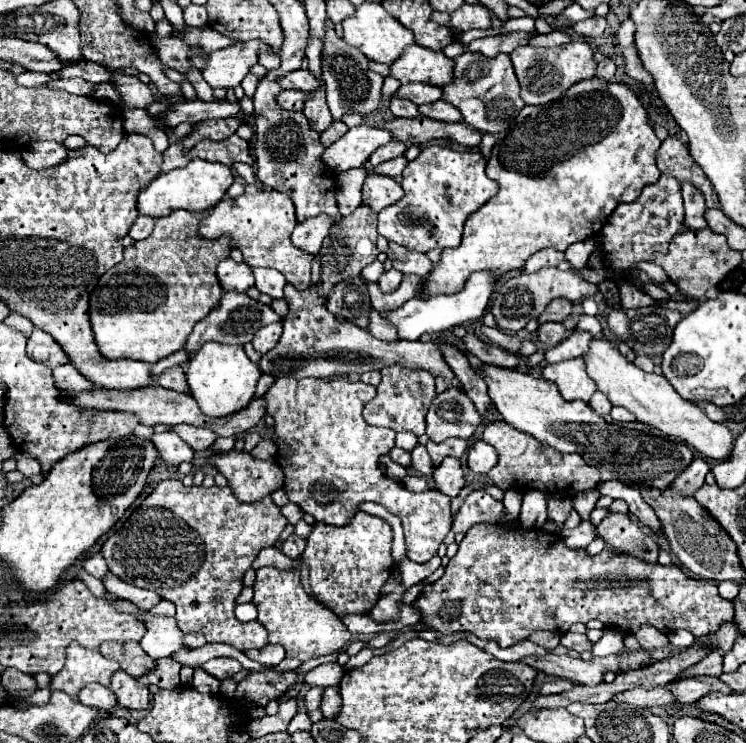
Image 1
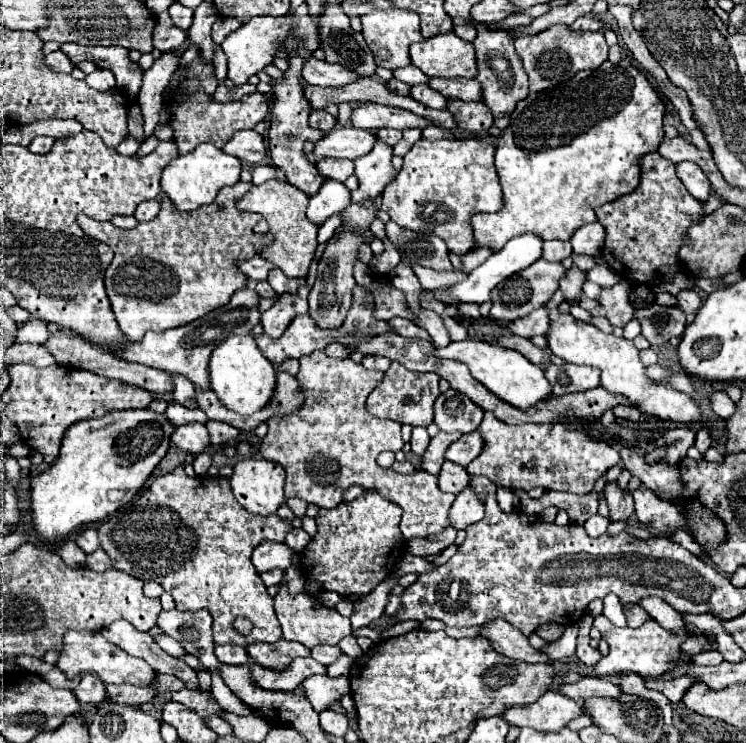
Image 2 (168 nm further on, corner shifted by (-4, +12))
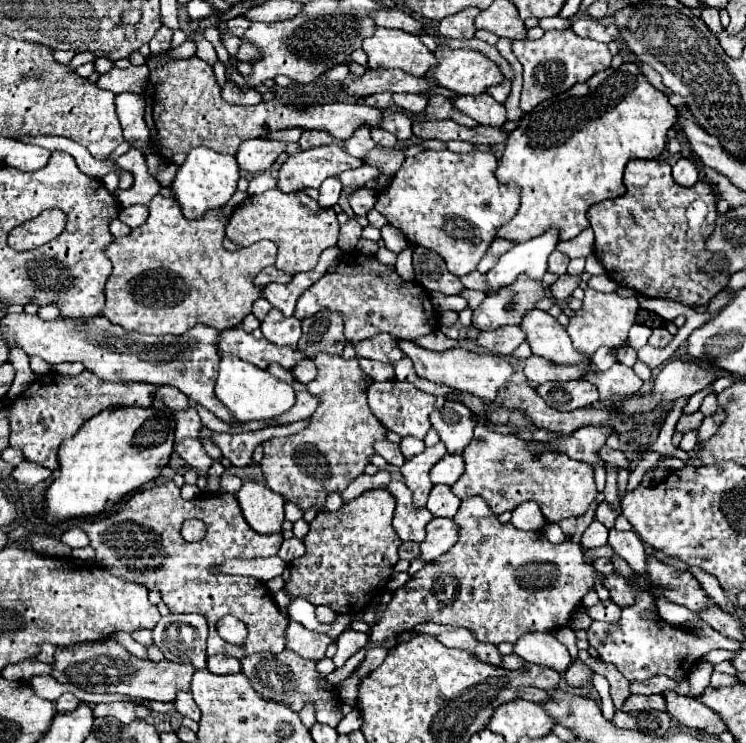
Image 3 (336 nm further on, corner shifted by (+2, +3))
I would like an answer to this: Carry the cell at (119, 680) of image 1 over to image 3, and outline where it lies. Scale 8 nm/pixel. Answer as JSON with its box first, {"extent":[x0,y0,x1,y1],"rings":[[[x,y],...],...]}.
{"extent":[94,703,136,723],"rings":[[[132,703],[94,705],[94,717],[106,717],[106,715],[112,715],[122,723],[132,723],[136,719],[136,707]]]}

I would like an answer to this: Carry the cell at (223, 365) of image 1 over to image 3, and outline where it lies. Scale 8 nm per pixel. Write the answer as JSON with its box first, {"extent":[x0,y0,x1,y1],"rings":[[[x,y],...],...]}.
{"extent":[216,357,296,423],"rings":[[[222,357],[220,375],[216,381],[216,395],[232,411],[232,415],[244,423],[254,419],[274,419],[286,413],[296,403],[292,385],[272,377],[266,369],[240,361],[238,357]]]}

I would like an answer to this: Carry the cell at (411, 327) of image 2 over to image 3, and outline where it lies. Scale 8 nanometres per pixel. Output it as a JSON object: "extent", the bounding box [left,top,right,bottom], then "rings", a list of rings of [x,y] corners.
{"extent":[416,331,458,351],"rings":[[[432,331],[430,335],[424,335],[424,337],[416,339],[416,345],[426,347],[430,351],[446,351],[446,349],[456,347],[458,341],[456,339],[448,339],[442,331]]]}

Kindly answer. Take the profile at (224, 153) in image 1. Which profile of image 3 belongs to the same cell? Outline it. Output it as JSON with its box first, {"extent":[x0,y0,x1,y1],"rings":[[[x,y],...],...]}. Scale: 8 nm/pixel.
{"extent":[236,139,288,173],"rings":[[[252,139],[240,145],[236,153],[236,161],[240,169],[250,173],[260,173],[260,171],[268,171],[282,153],[288,153],[288,143],[284,141]]]}

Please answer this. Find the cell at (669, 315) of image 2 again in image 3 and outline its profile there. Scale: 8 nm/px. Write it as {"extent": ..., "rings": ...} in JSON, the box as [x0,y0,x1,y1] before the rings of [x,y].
{"extent":[648,327,672,347],"rings":[[[658,327],[658,329],[654,329],[654,333],[652,333],[652,337],[650,337],[648,343],[650,343],[652,347],[666,347],[670,341],[672,341],[672,335],[668,333],[668,329]]]}

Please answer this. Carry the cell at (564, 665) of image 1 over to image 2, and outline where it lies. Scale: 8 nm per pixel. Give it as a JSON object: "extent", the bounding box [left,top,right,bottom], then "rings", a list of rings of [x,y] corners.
{"extent":[482,620,552,662],"rings":[[[492,620],[484,626],[482,636],[486,636],[490,640],[490,644],[494,646],[494,650],[498,650],[500,654],[514,658],[514,660],[524,660],[524,662],[552,662],[552,658],[542,652],[536,650],[528,638],[518,632],[516,628],[512,628],[506,620]]]}

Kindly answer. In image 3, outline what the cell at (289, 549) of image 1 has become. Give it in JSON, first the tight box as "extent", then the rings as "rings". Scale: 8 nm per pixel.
{"extent":[278,537,304,563],"rings":[[[296,537],[284,539],[284,543],[282,543],[280,551],[278,551],[278,557],[282,561],[286,561],[286,563],[290,563],[290,561],[302,557],[302,555],[304,555],[304,543],[300,539],[296,539]]]}

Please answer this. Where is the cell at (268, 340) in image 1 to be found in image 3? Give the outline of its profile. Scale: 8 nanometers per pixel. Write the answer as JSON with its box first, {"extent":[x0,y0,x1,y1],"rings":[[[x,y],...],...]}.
{"extent":[260,309,302,349],"rings":[[[272,309],[266,315],[260,329],[270,343],[288,345],[292,349],[296,347],[296,343],[302,335],[301,321],[298,321],[296,317],[284,317],[278,309]]]}

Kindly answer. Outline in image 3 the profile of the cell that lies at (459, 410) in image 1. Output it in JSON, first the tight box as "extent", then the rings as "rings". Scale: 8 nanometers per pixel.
{"extent":[430,401,478,453],"rings":[[[446,401],[442,409],[434,409],[430,421],[448,453],[460,453],[472,441],[472,431],[478,423],[468,407],[454,401]]]}

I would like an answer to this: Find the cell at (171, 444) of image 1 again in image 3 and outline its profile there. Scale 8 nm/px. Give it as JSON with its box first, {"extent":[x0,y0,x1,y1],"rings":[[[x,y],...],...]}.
{"extent":[176,439,212,473],"rings":[[[184,439],[180,443],[176,443],[176,451],[178,455],[194,469],[198,469],[200,473],[208,473],[208,469],[212,467],[212,459],[206,455],[206,451],[202,449],[202,443],[198,439]]]}

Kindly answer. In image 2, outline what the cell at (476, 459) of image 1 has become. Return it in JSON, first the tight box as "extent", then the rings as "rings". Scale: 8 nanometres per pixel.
{"extent":[446,430,484,466],"rings":[[[478,430],[464,434],[458,442],[454,442],[448,452],[446,452],[446,460],[454,460],[460,466],[468,466],[484,448],[484,440],[482,434]]]}

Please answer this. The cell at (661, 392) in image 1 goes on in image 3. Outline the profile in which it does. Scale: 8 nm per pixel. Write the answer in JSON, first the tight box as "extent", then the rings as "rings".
{"extent":[520,309,590,365],"rings":[[[530,309],[524,315],[520,329],[524,329],[526,341],[534,355],[540,355],[558,365],[578,365],[578,363],[588,365],[590,363],[588,357],[584,357],[572,347],[572,341],[566,329],[546,311]]]}

